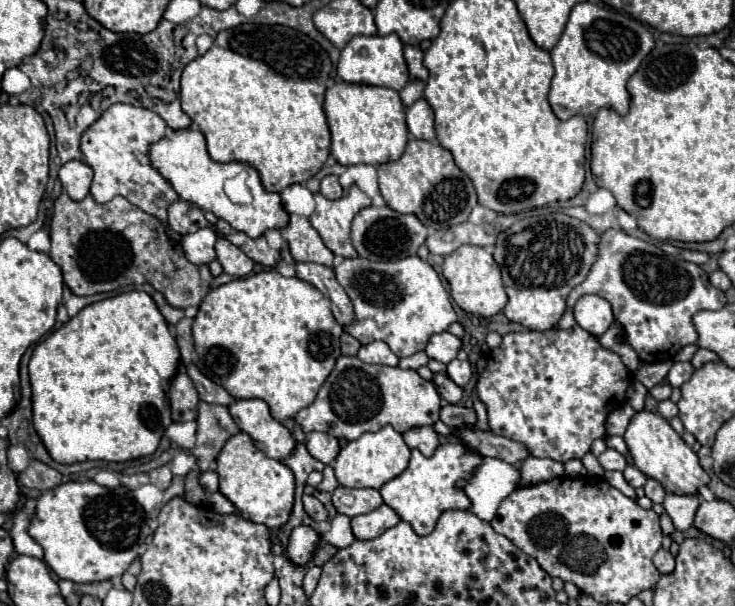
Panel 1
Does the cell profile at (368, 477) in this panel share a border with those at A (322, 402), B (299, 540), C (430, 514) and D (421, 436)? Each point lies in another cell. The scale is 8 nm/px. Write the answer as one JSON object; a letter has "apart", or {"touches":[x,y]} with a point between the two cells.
{"A":{"touches":[378,430]},"B":"apart","C":{"touches":[400,472]},"D":{"touches":[405,442]}}

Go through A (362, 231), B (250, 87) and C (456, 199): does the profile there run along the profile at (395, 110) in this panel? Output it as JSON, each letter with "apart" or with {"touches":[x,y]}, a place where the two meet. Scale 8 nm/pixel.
{"A":"apart","B":{"touches":[326,118]},"C":{"touches":[396,158]}}

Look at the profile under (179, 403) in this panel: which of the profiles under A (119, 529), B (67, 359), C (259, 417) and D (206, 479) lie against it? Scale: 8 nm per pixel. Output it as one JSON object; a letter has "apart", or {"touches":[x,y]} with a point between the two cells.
{"A":"apart","B":{"touches":[168,395]},"C":"apart","D":"apart"}

